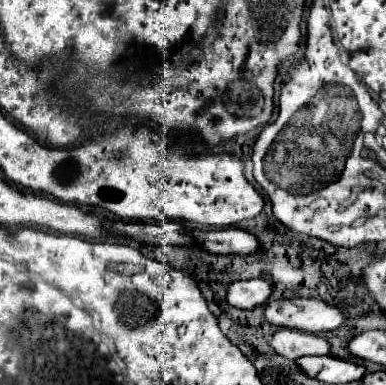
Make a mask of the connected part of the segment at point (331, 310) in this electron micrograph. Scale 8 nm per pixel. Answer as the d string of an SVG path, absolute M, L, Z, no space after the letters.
M292 298L264 304L264 318L272 326L294 328L300 332L316 334L330 332L344 322L344 314L338 306L326 304L316 298Z

